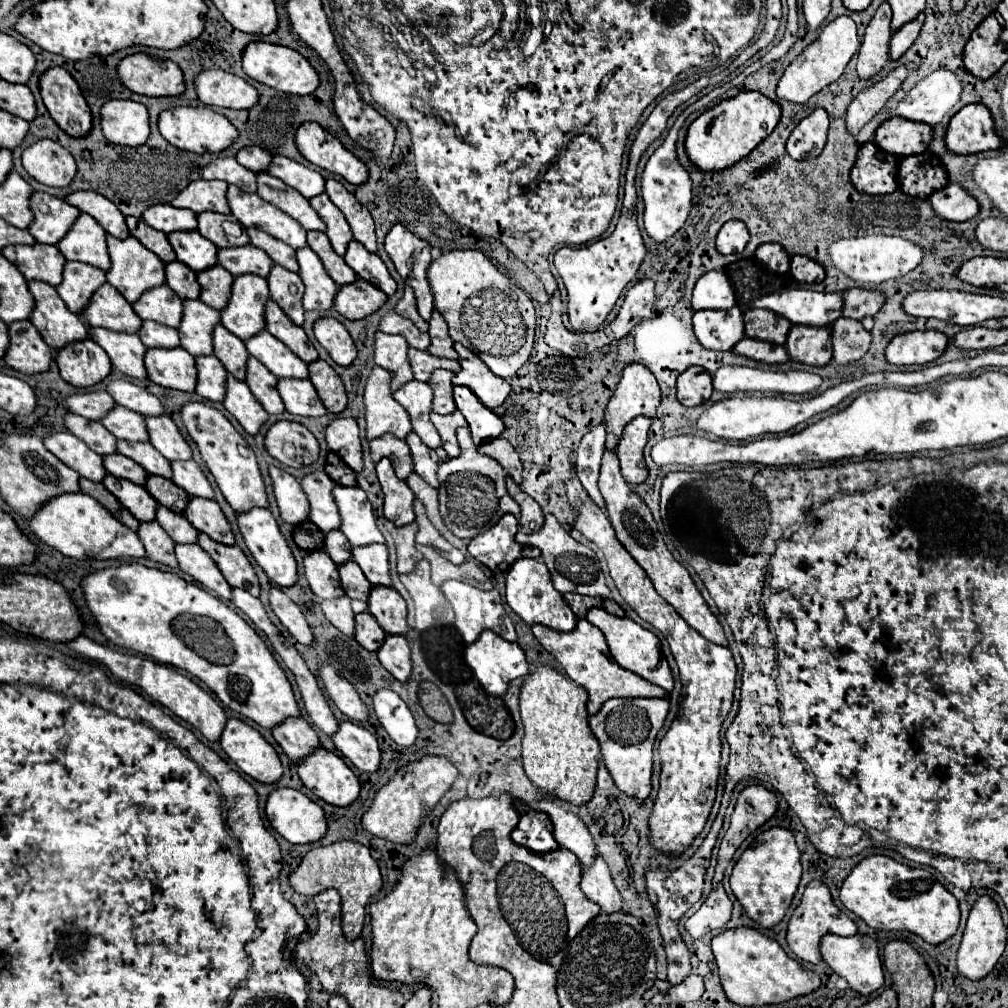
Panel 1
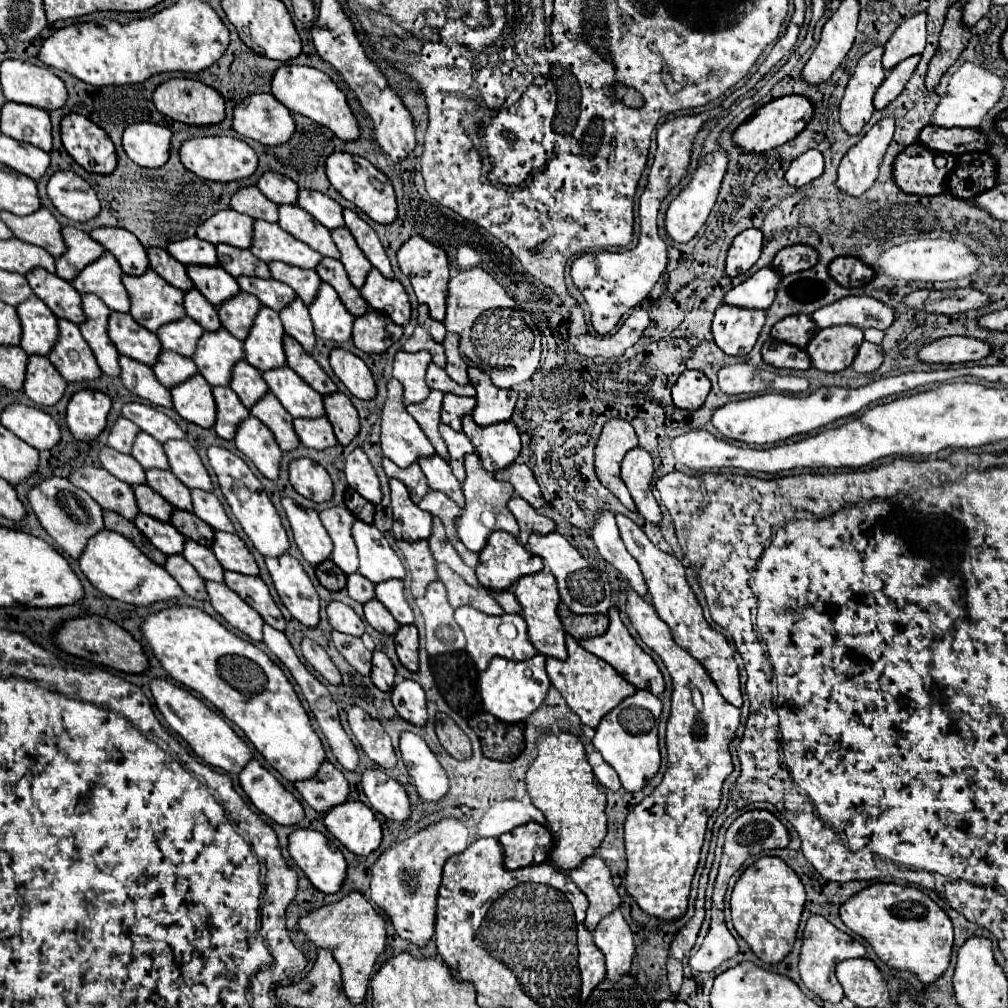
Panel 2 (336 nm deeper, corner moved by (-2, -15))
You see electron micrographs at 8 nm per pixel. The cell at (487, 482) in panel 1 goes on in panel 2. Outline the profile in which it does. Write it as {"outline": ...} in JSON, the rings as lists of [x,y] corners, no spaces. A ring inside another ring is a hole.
{"outline":[[[477,453],[465,455],[465,471],[467,471],[467,477],[463,481],[463,493],[465,493],[465,501],[467,503],[463,507],[463,513],[455,521],[457,533],[459,533],[461,541],[465,543],[465,547],[479,553],[485,547],[487,537],[493,531],[499,531],[499,529],[503,529],[503,531],[507,531],[507,533],[517,537],[519,535],[517,519],[507,509],[507,501],[513,497],[513,487],[509,483],[505,483],[505,481],[497,481],[493,477],[493,473],[485,471],[481,467],[481,459],[479,459]]]}

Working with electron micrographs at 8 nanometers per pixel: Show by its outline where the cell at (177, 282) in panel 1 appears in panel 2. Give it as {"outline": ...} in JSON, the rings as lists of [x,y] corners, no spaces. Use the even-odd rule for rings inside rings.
{"outline":[[[189,289],[185,293],[185,313],[195,319],[205,331],[215,331],[221,327],[215,305],[211,305],[197,289]]]}

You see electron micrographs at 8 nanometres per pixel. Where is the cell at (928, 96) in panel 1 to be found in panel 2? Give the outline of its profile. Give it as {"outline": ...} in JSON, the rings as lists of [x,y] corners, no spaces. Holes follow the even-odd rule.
{"outline":[[[963,63],[953,75],[947,85],[947,93],[941,97],[933,117],[931,125],[935,127],[977,127],[981,119],[989,113],[989,109],[999,101],[1001,97],[1001,79],[973,63]]]}

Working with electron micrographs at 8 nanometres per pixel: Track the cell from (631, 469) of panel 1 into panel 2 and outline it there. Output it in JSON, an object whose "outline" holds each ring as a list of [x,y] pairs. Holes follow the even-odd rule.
{"outline":[[[635,447],[631,449],[623,463],[621,463],[621,479],[625,481],[637,511],[651,523],[659,523],[661,521],[661,511],[659,505],[651,493],[651,479],[653,479],[653,461],[651,455],[641,449]]]}

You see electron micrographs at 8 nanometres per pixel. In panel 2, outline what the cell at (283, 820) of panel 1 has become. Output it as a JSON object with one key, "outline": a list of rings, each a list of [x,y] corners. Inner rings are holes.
{"outline":[[[295,829],[289,835],[289,853],[295,865],[323,893],[339,891],[345,879],[345,857],[333,841],[313,829]]]}

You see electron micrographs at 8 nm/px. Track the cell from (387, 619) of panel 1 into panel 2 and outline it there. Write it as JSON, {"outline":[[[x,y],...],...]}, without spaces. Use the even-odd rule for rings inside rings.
{"outline":[[[401,625],[395,633],[395,647],[401,663],[409,671],[417,671],[417,649],[419,649],[419,637],[415,625]]]}

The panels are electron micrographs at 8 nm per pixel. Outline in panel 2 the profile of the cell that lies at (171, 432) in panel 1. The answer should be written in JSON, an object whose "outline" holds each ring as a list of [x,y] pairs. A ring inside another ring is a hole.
{"outline":[[[187,439],[167,441],[163,449],[169,459],[173,475],[177,475],[189,489],[205,489],[205,491],[213,489],[211,477],[205,465],[201,463],[201,459],[197,457],[197,451],[189,445]]]}

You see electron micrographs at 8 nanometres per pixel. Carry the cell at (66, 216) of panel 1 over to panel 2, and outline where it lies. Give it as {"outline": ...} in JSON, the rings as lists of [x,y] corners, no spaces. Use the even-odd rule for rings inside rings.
{"outline":[[[63,227],[63,241],[67,245],[67,251],[55,259],[57,275],[61,279],[71,281],[85,265],[99,259],[99,255],[105,251],[95,239],[89,237],[89,233],[75,229],[75,227]]]}

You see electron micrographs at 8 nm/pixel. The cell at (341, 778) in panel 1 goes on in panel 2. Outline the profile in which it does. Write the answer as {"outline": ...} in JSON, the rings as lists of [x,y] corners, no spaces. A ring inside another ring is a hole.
{"outline":[[[345,801],[325,811],[325,827],[355,855],[369,855],[381,843],[381,823],[361,801]]]}

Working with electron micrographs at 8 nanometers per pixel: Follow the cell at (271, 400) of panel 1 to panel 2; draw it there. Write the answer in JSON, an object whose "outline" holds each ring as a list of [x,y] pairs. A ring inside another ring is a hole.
{"outline":[[[267,391],[251,407],[251,415],[257,417],[259,421],[263,421],[271,429],[281,451],[289,451],[289,449],[295,449],[299,445],[299,437],[295,435],[293,423],[291,423],[293,419],[287,415],[287,411],[281,407],[281,403],[277,403],[277,399],[271,391]]]}

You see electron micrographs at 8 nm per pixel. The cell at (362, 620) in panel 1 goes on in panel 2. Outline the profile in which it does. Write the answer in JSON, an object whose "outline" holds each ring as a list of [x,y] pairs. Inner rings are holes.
{"outline":[[[373,651],[373,667],[371,667],[371,679],[381,691],[391,691],[393,679],[395,679],[395,667],[391,659],[383,651]]]}

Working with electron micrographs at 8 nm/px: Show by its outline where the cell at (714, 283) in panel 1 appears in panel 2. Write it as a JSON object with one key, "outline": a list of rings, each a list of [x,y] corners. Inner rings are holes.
{"outline":[[[765,267],[757,271],[753,277],[749,277],[747,281],[729,289],[723,295],[723,303],[731,307],[741,307],[741,309],[767,311],[773,303],[779,279],[781,277],[773,267]]]}

